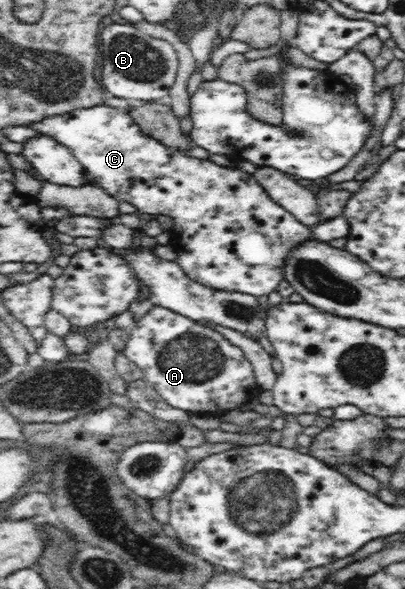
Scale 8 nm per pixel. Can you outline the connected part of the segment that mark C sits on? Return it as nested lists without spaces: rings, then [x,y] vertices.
[[[107,104],[97,105],[91,108],[78,108],[71,112],[62,113],[57,116],[49,116],[41,120],[41,122],[33,122],[29,127],[37,130],[40,134],[50,136],[57,142],[66,146],[73,156],[82,164],[84,170],[91,176],[94,176],[94,184],[101,187],[105,192],[108,192],[113,198],[119,202],[129,202],[137,208],[137,213],[144,219],[150,218],[157,214],[165,214],[173,218],[173,236],[175,237],[171,243],[177,253],[178,266],[191,278],[194,282],[203,284],[205,287],[213,288],[221,292],[241,292],[249,294],[253,297],[269,295],[277,290],[277,286],[285,280],[285,266],[287,266],[288,252],[292,251],[299,243],[306,241],[312,236],[312,229],[309,226],[301,224],[290,212],[287,212],[280,204],[273,202],[270,196],[265,192],[265,189],[257,182],[253,174],[245,173],[243,170],[231,166],[222,167],[220,164],[215,164],[209,159],[199,159],[186,155],[180,149],[164,145],[161,141],[155,140],[153,137],[148,137],[141,130],[141,127],[133,120],[125,109],[115,108]]]

